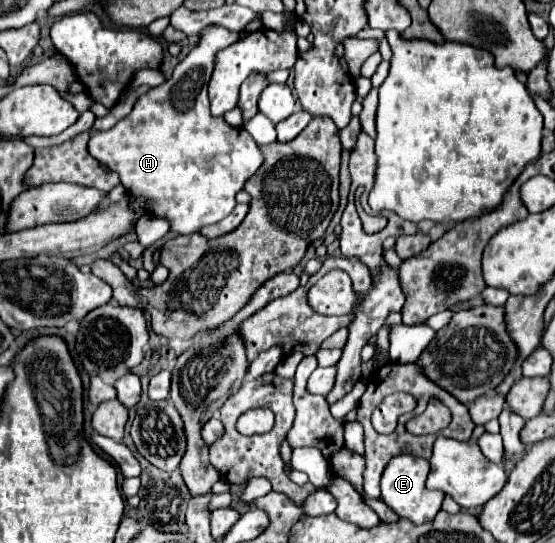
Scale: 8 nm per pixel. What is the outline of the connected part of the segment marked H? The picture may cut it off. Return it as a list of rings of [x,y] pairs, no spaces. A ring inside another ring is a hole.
[[[209,24],[201,30],[199,44],[175,66],[171,78],[141,96],[127,118],[111,130],[91,130],[87,144],[89,154],[107,168],[115,170],[129,194],[143,194],[151,198],[151,214],[165,216],[173,234],[193,234],[201,226],[223,220],[235,208],[237,192],[243,190],[247,180],[263,164],[259,146],[243,128],[233,128],[223,118],[213,118],[209,114],[207,84],[213,74],[215,54],[237,40],[239,32],[231,32],[219,24]]]

